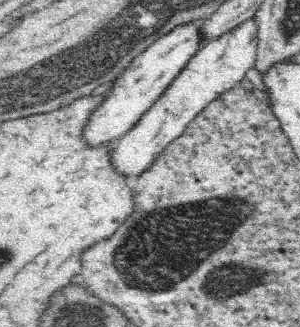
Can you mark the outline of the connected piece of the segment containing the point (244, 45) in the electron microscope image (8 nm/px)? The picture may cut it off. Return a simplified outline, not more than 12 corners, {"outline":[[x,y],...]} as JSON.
{"outline":[[258,23],[204,43],[113,144],[131,181],[257,58]]}

